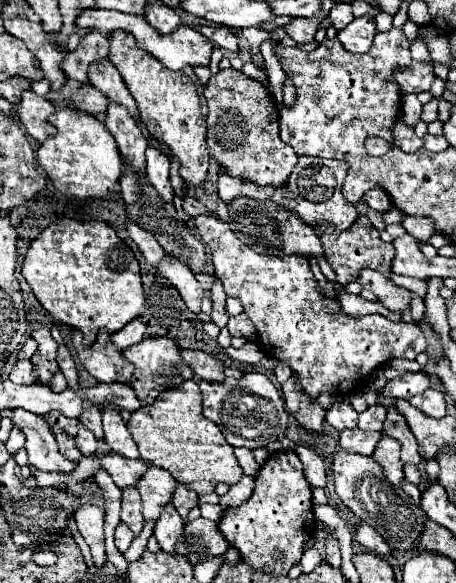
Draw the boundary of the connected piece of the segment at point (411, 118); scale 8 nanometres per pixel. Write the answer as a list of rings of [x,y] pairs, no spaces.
[[[404,95],[402,97],[402,121],[408,125],[416,125],[422,113],[422,103],[416,95]]]

